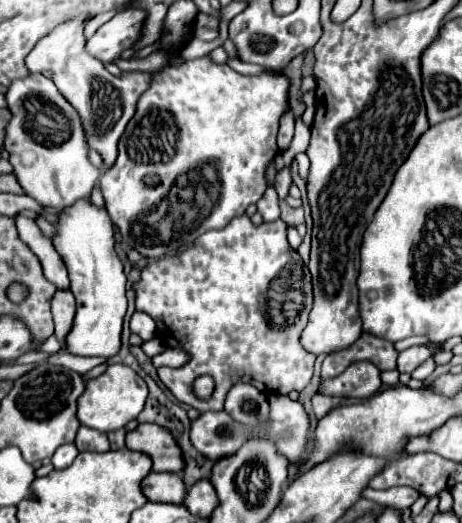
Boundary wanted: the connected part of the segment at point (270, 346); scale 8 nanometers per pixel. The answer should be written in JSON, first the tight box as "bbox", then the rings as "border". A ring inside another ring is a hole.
{"bbox":[134,215,314,411],"border":[[[242,215],[242,217],[234,217],[234,221],[230,221],[230,225],[226,225],[226,229],[214,229],[214,231],[208,231],[204,233],[198,241],[194,241],[194,245],[190,245],[186,251],[182,251],[179,254],[168,254],[164,259],[158,259],[154,263],[148,263],[142,271],[140,271],[140,281],[134,285],[134,291],[136,291],[136,309],[138,311],[146,311],[154,321],[156,321],[156,337],[162,339],[164,345],[168,347],[178,347],[182,351],[186,351],[190,355],[190,361],[184,363],[182,367],[158,367],[158,377],[160,381],[172,391],[172,395],[186,403],[186,405],[192,405],[194,409],[200,409],[200,411],[222,411],[222,405],[224,405],[224,397],[228,393],[228,389],[234,385],[234,383],[250,383],[254,385],[256,389],[260,389],[262,393],[282,393],[282,395],[288,395],[290,391],[302,391],[308,383],[310,383],[310,377],[312,377],[312,367],[314,367],[314,359],[310,353],[306,353],[306,349],[302,349],[300,345],[300,333],[302,329],[306,327],[306,321],[308,321],[308,311],[310,311],[310,305],[312,305],[312,283],[310,283],[310,273],[304,265],[304,261],[300,259],[300,255],[288,245],[286,241],[286,223],[284,221],[274,221],[274,223],[262,223],[262,225],[254,225],[250,221],[250,217]],[[200,375],[210,375],[214,379],[214,393],[208,397],[208,399],[198,399],[196,393],[194,393],[194,381],[200,377]]]}

